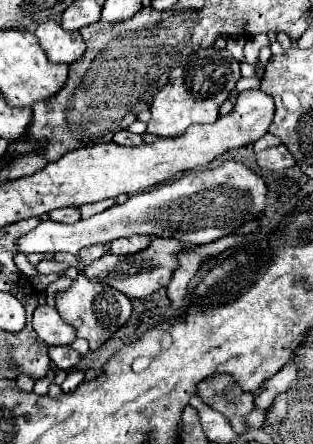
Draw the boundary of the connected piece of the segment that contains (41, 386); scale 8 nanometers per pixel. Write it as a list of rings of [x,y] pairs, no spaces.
[[[51,363],[51,369],[49,369],[49,373],[47,373],[43,379],[39,379],[39,381],[35,383],[33,391],[35,391],[37,395],[47,395],[47,387],[51,385],[51,381],[53,381],[53,375],[55,375],[55,365]]]

